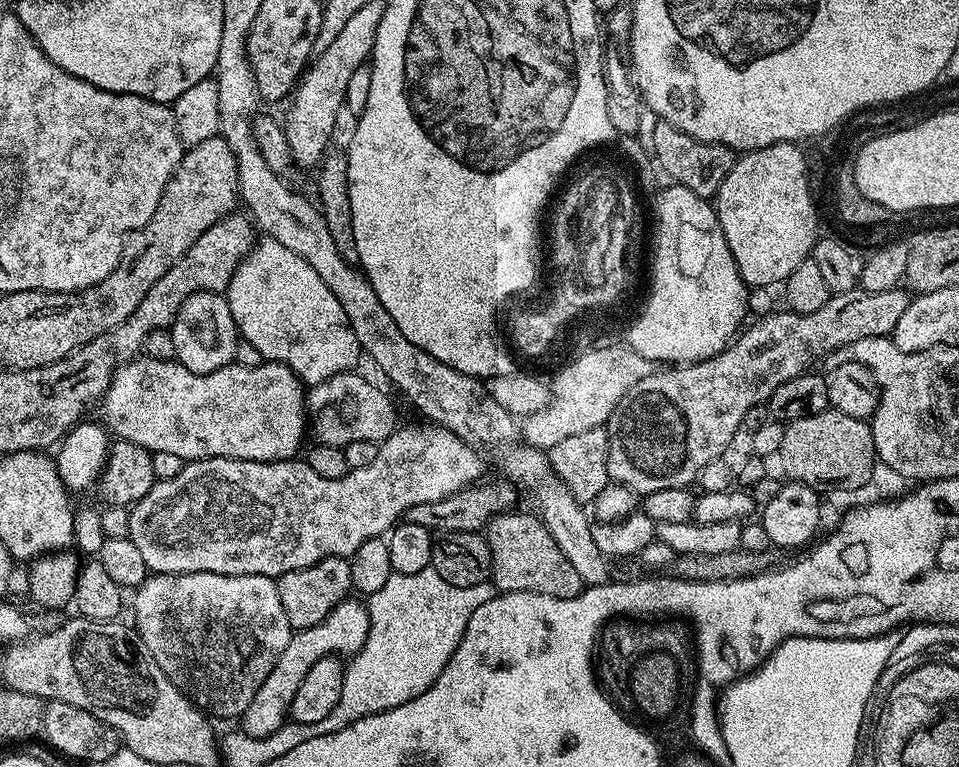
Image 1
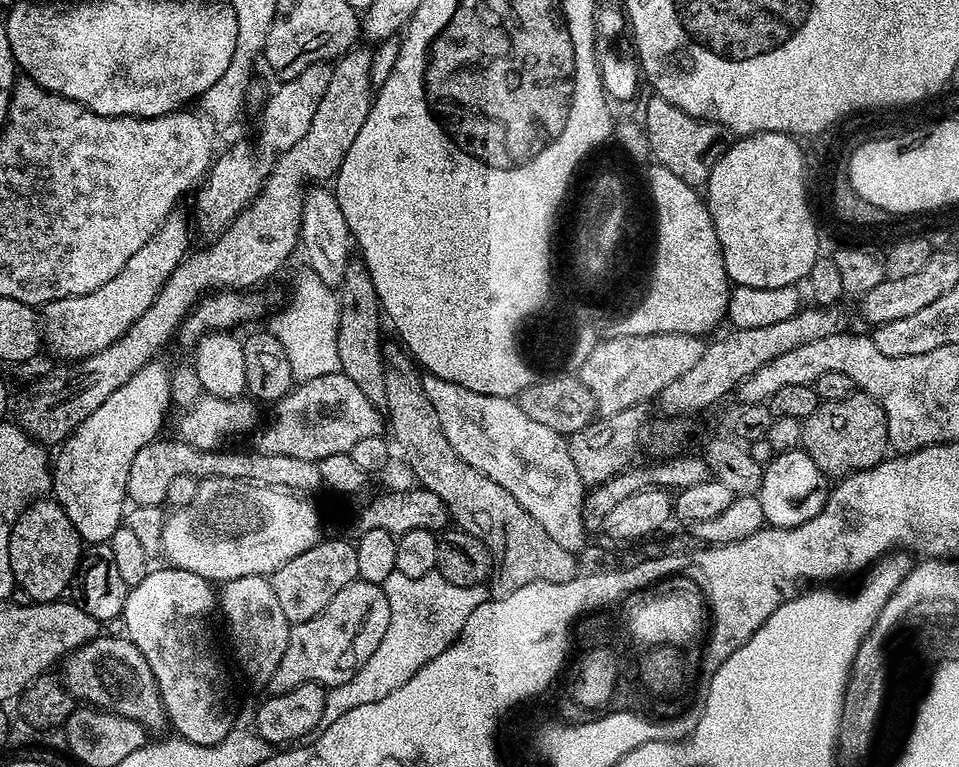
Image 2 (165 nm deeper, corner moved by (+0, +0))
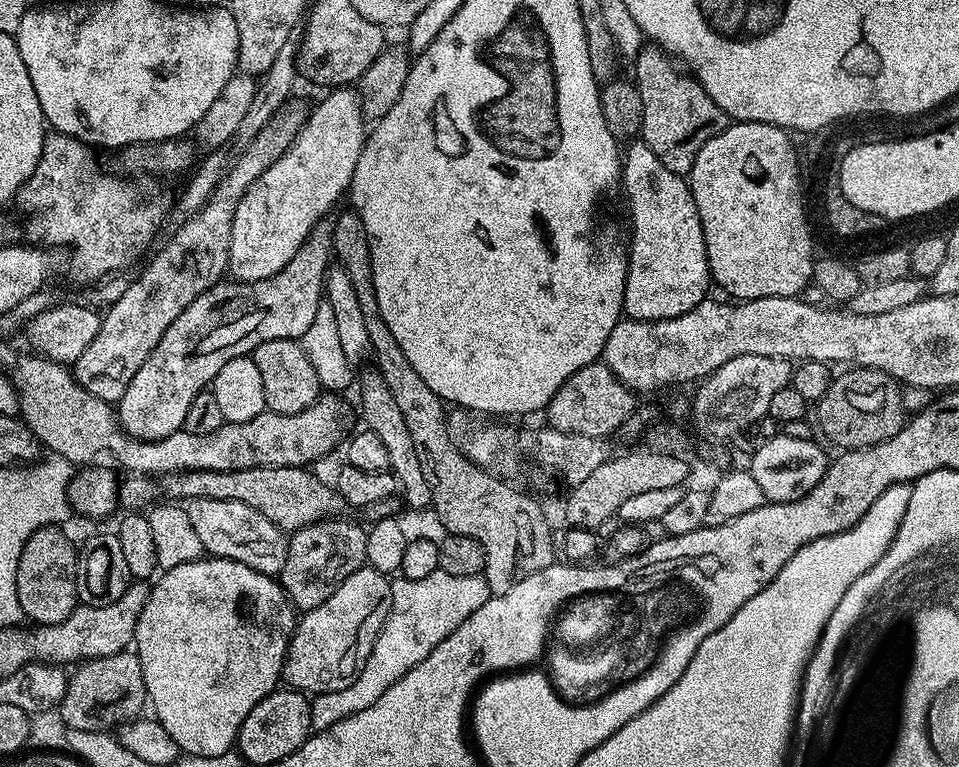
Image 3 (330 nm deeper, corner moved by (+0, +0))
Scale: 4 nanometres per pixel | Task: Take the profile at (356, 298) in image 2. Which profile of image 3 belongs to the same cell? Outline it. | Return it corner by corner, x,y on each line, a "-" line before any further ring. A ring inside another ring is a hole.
369,370
361,376
359,373
358,388
359,384
360,412
364,415
363,427
378,434
378,438
382,438
385,443
386,450
390,450
390,471
398,481
399,495
404,495
410,507
427,509
432,502
430,482
426,482
426,474
422,474
422,462
418,462
418,453
414,450
410,429
406,426
398,401
394,399
394,394
390,394
390,386
386,386
386,378
382,378
378,371

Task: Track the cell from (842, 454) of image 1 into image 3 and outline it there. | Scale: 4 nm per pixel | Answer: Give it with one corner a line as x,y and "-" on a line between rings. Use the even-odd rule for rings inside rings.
852,366
841,372
844,373
841,376
839,373
833,379
830,390
826,390
826,394
822,394
822,398
814,408
815,423
818,425
819,431
820,428
824,431
825,438
830,443
837,444
840,450
854,448
867,450
870,446
884,444
890,438
899,436
901,430
906,427
906,409
904,407
902,388
898,381
877,368

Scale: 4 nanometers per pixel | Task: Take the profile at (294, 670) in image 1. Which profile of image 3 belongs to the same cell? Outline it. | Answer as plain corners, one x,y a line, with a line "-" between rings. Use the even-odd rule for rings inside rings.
365,566
350,574
350,578
346,578
346,582
342,582
326,602
322,602
322,606
314,606
314,610
299,617
284,659
283,683
305,694
333,692
350,686
350,682
362,674
362,666
366,666
366,658
370,658
370,650
374,650
374,642
386,622
391,605
392,580
385,573

